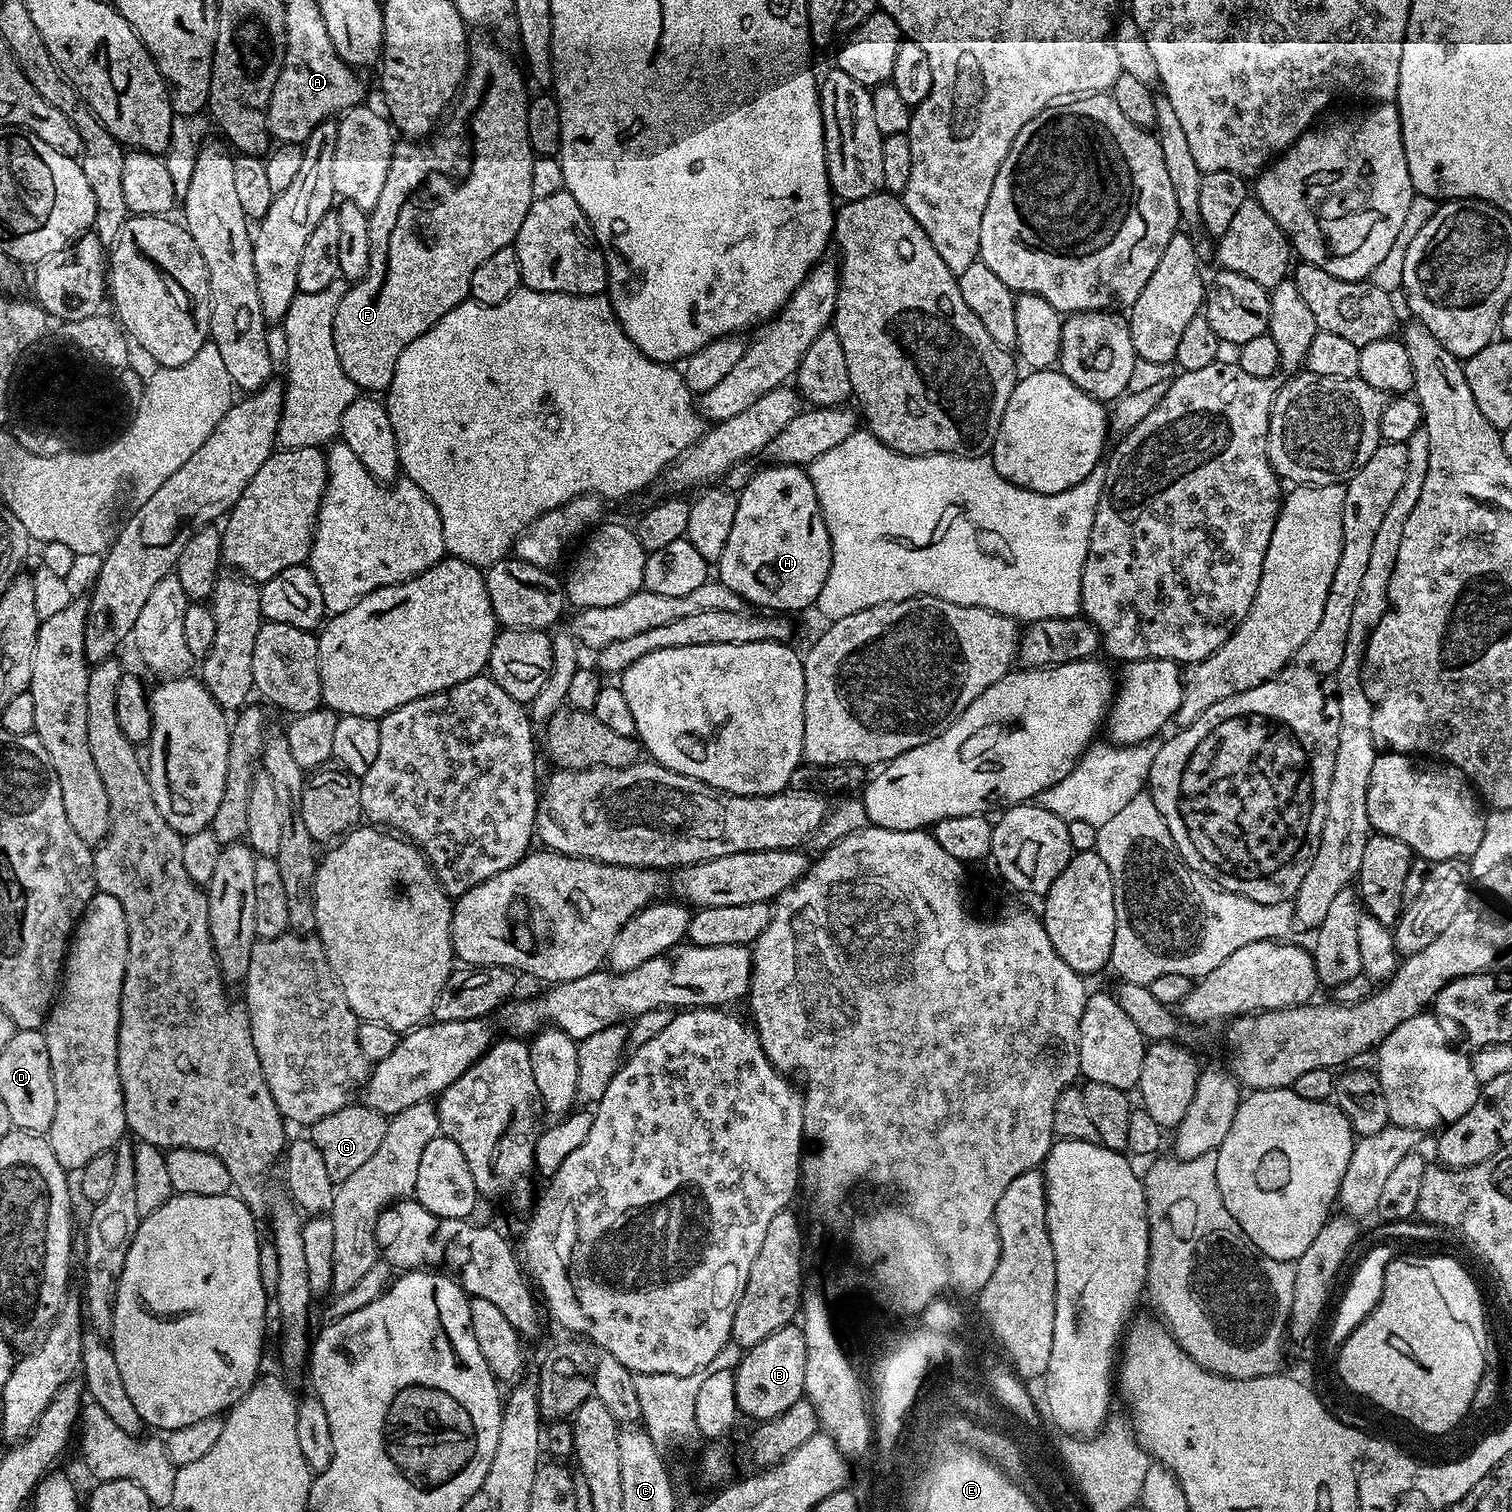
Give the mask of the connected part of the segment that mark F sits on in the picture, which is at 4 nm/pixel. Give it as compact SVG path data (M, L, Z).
M480 40L471 45L468 50L468 58L474 58L474 62L496 62L494 64L494 86L492 90L482 90L482 92L490 92L490 94L480 94L478 100L478 108L472 110L472 114L468 116L468 166L462 174L452 174L450 170L430 170L428 174L424 174L422 180L418 180L416 186L412 186L406 196L400 200L400 206L396 210L396 218L394 224L388 232L388 240L386 240L386 256L384 256L384 272L380 278L380 286L378 288L360 288L356 283L349 287L347 294L338 302L338 310L334 314L334 326L332 333L334 334L334 350L338 350L338 362L342 366L342 370L346 370L346 378L350 378L350 382L356 384L357 389L363 390L368 394L383 393L390 386L390 382L394 378L394 366L398 366L398 358L402 358L402 350L406 350L406 346L410 346L410 342L414 342L414 338L418 338L422 334L426 334L426 330L430 330L437 324L442 317L450 314L450 310L454 310L454 306L458 306L470 296L470 278L474 278L474 270L478 270L478 266L482 266L482 262L486 262L486 258L490 258L490 254L496 253L503 248L511 248L515 245L518 230L522 230L522 222L526 219L526 214L532 205L532 191L530 190L530 166L534 159L534 153L531 148L530 138L527 137L527 106L530 99L530 92L524 89L524 80L526 76L519 67L514 71L502 70L502 62L506 62L509 55L505 49L500 49L498 45L491 44L488 40Z

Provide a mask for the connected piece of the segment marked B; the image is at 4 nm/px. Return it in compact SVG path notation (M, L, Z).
M788 1324L782 1330L774 1330L766 1342L758 1342L758 1346L747 1349L735 1368L735 1375L734 1394L744 1416L753 1416L756 1422L767 1422L790 1410L790 1406L804 1396L806 1338L803 1327Z

